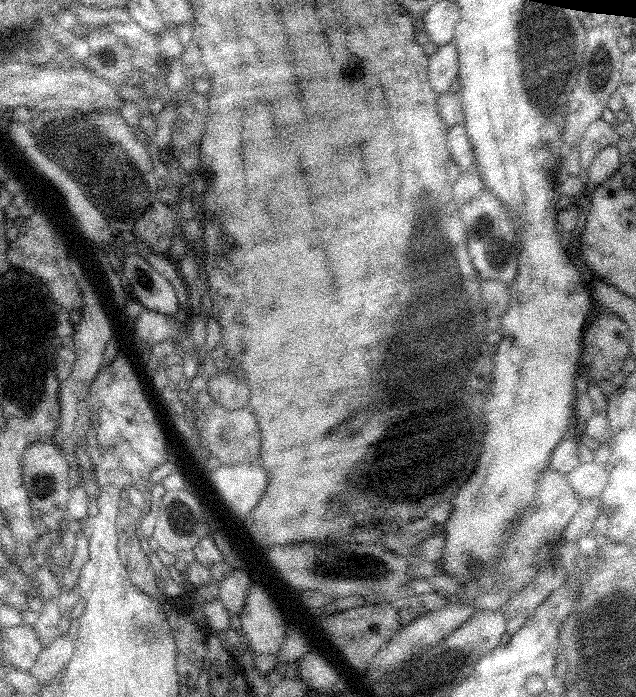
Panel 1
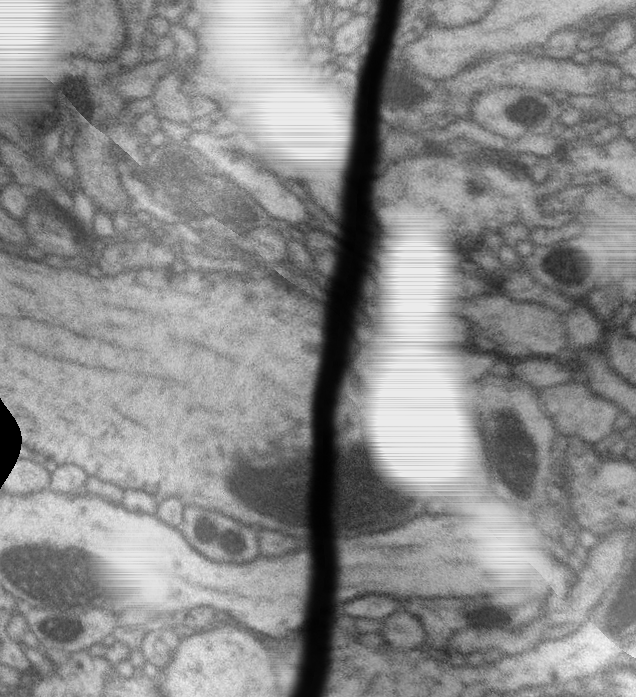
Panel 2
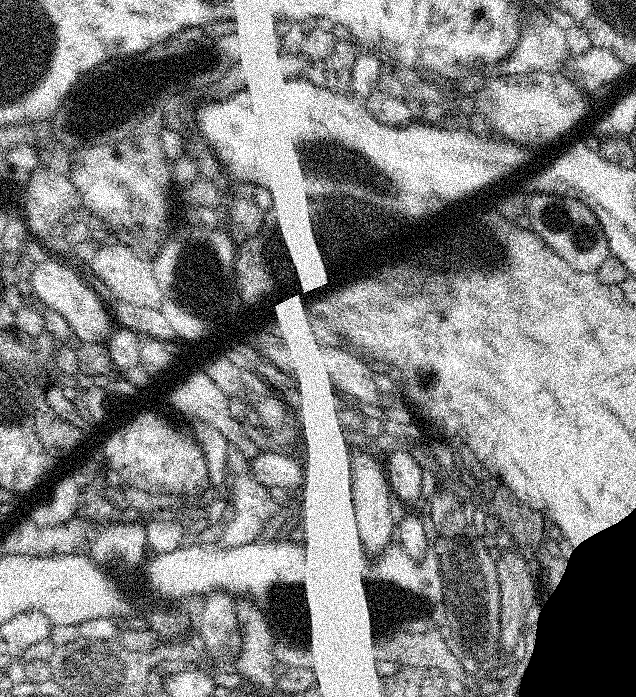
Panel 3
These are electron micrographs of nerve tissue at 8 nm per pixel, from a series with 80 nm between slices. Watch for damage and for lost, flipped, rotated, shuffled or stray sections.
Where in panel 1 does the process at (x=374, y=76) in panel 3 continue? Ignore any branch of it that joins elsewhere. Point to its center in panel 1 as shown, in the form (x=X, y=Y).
(x=591, y=478)

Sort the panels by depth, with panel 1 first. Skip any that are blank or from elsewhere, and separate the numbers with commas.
1, 2, 3

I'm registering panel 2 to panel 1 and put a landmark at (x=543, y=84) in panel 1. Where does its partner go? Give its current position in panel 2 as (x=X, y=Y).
(x=89, y=573)

